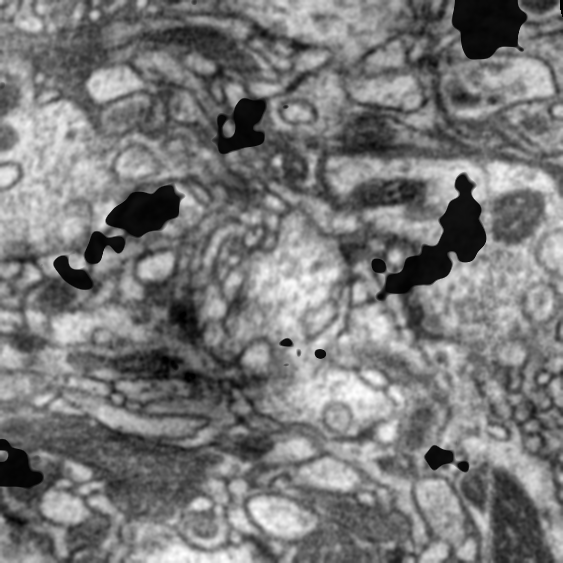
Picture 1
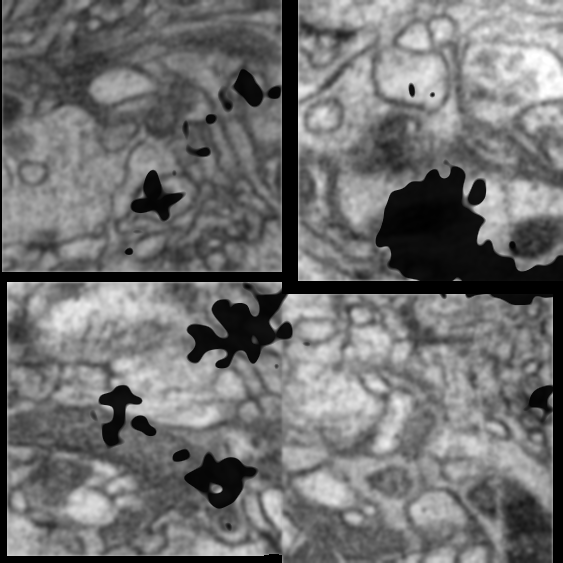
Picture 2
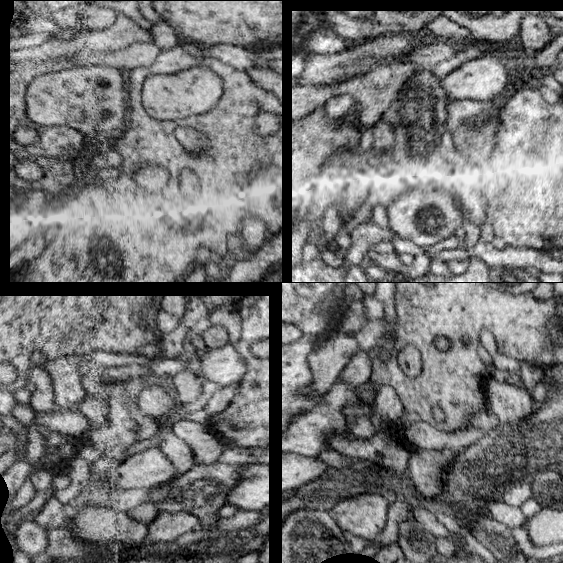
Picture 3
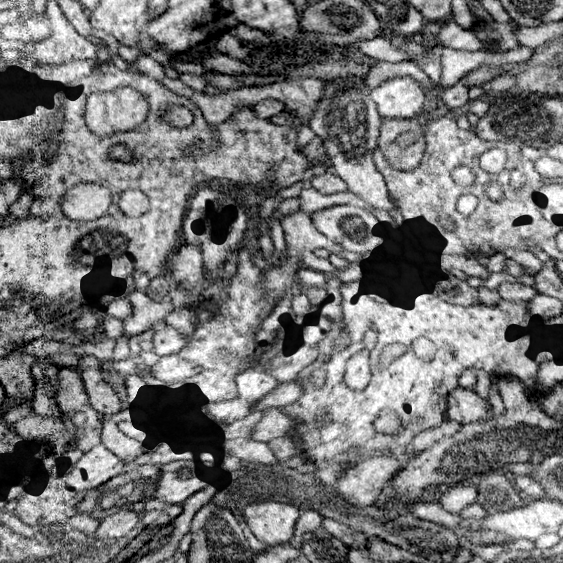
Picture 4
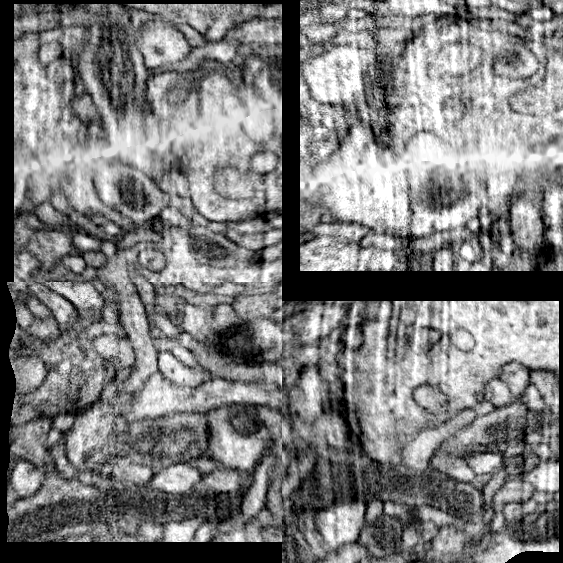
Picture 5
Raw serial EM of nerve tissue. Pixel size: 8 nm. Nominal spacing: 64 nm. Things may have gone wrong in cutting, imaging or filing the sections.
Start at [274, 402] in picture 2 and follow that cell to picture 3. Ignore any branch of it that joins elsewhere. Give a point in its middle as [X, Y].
[362, 429]

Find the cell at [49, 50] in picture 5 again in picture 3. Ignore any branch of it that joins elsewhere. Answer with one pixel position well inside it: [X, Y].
[339, 107]

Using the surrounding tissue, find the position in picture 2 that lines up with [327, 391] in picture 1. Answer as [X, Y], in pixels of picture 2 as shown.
[328, 399]

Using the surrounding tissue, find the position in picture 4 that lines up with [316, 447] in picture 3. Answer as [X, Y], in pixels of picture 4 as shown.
[231, 458]

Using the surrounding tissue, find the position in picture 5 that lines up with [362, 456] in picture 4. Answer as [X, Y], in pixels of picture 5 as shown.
[408, 427]

